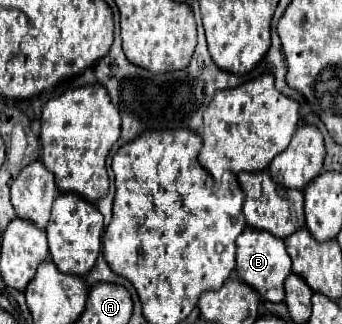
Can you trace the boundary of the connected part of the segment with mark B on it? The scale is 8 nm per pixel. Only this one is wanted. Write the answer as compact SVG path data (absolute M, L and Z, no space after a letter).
M247 227L236 239L236 271L239 279L247 285L251 285L265 301L281 303L285 299L283 281L291 275L291 257L283 245L283 239L267 233Z

